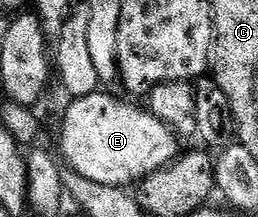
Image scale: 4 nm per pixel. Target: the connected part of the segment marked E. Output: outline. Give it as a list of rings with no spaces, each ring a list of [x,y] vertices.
[[[101,90],[69,103],[60,124],[59,155],[67,167],[90,183],[102,182],[102,186],[127,189],[176,159],[178,137],[151,112],[139,112],[134,105],[107,96],[106,92]]]

